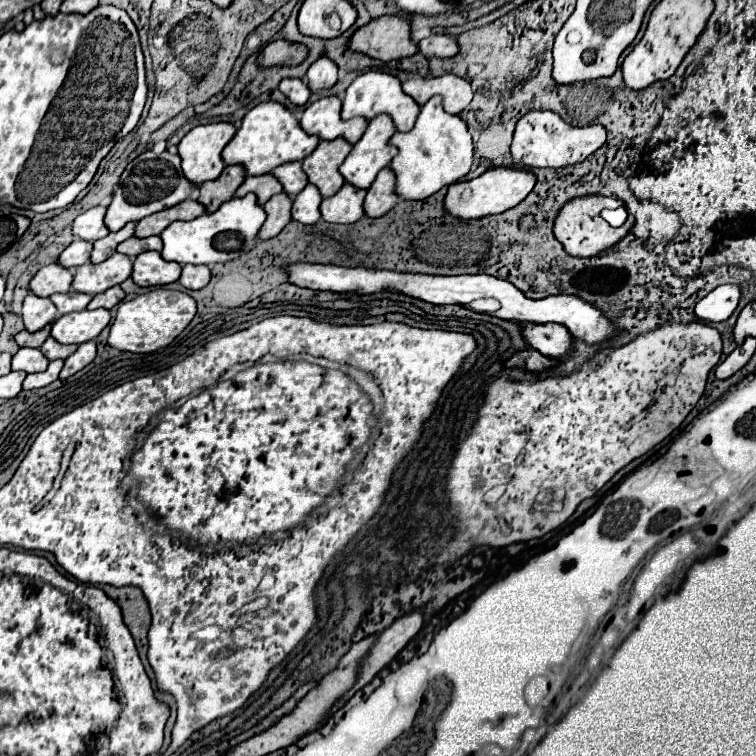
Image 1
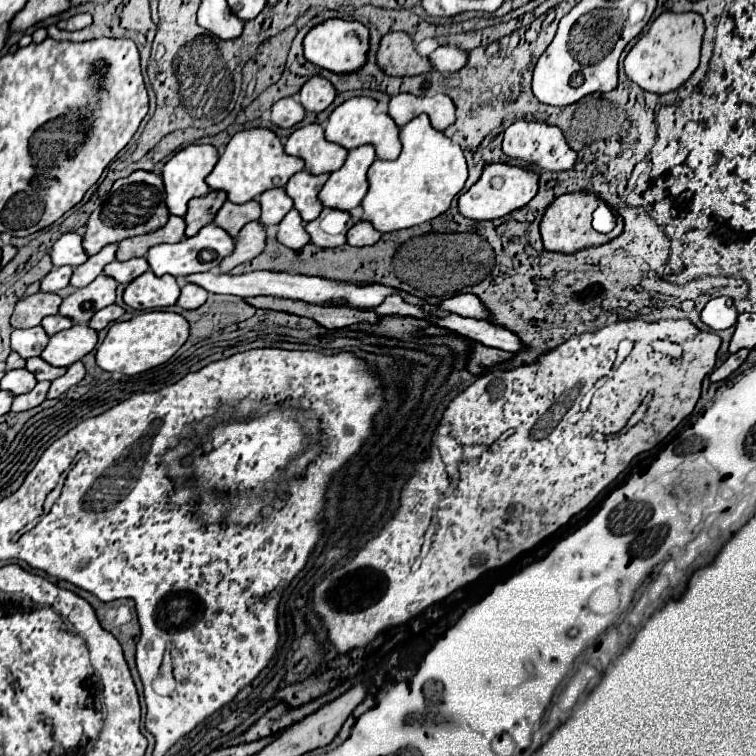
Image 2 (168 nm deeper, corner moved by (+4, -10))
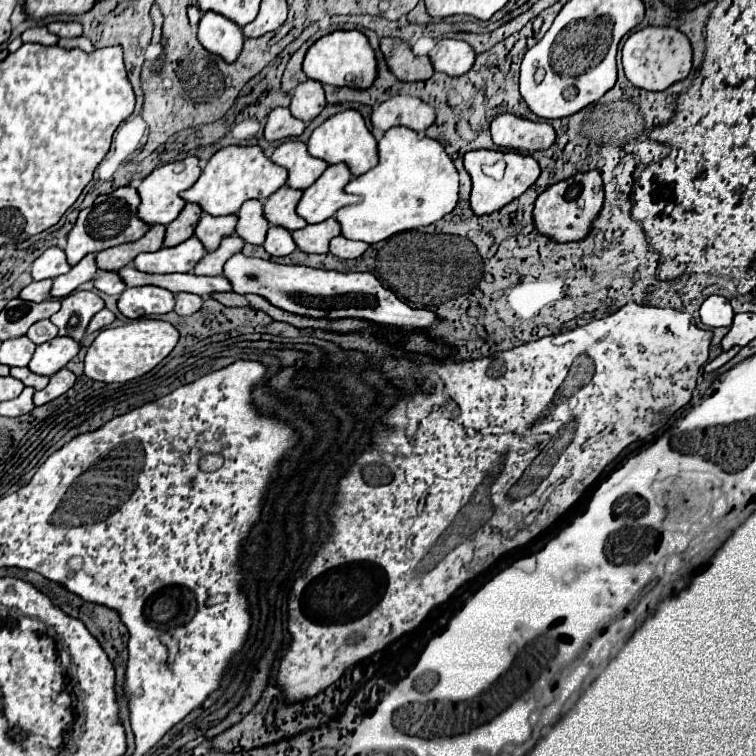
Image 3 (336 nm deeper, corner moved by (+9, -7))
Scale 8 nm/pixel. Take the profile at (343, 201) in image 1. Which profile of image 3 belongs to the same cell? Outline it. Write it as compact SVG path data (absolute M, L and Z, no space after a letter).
M329 218L319 224L309 224L301 230L293 232L293 240L299 250L307 254L325 254L329 252L329 242L333 236L339 234L339 222Z

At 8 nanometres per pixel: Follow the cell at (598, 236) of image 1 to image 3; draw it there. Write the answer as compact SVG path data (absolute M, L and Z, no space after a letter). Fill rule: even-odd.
M595 172L589 174L577 174L573 178L561 180L553 186L549 186L537 200L533 210L533 226L539 234L547 236L553 242L573 242L583 240L597 220L599 212L603 208L603 182L601 176ZM577 198L583 198L585 206L577 206Z

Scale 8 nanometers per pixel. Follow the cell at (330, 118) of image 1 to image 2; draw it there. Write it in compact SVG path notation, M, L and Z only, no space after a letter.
M306 125L302 129L296 129L286 145L284 151L288 155L300 157L304 161L304 169L312 175L322 175L322 173L334 173L336 169L342 167L346 159L346 151L340 151L340 147L332 147L322 133L322 125Z

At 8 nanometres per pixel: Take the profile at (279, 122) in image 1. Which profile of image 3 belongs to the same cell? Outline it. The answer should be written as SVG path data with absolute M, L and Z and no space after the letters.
M225 146L213 154L209 164L203 168L199 180L183 192L187 202L201 204L203 212L213 216L225 216L239 212L241 204L249 198L265 200L287 182L287 172L279 168L271 158L265 156L261 146Z

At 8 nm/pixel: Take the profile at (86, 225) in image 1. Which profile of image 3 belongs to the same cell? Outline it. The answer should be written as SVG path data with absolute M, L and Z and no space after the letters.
M59 246L47 248L31 266L31 276L33 280L43 280L43 278L57 278L61 274L67 274L71 266L67 264L67 256Z

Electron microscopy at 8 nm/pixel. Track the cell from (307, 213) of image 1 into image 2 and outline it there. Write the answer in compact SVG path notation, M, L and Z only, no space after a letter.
M290 211L280 223L278 223L278 233L276 233L278 243L282 243L284 247L290 247L294 251L298 251L300 247L304 247L310 239L308 233L304 229L304 221L300 219L300 215L296 215L296 211Z

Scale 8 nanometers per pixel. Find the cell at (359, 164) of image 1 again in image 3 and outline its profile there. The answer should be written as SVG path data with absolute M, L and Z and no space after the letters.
M347 164L329 166L321 178L303 192L297 214L303 216L309 224L317 224L331 218L339 208L355 204L359 198L345 192L349 180L351 172L347 172Z

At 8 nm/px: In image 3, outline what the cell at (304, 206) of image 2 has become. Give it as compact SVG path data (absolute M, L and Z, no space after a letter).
M281 186L277 192L273 192L267 200L265 200L265 216L271 224L283 226L287 230L297 230L307 226L307 222L303 218L299 218L299 214L295 212L295 206L299 204L299 198L303 196L303 190L297 188L287 188Z

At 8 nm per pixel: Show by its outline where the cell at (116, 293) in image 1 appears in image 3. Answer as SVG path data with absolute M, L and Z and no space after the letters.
M103 308L101 312L97 312L97 314L91 318L91 322L89 322L89 326L87 326L87 334L93 334L93 332L109 326L113 320L115 320L115 314L113 314L111 310Z

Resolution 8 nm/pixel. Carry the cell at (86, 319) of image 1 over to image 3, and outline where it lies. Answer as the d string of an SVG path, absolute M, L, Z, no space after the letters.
M55 336L47 344L37 346L37 350L29 362L29 368L35 374L53 376L57 370L67 366L67 362L71 358L75 358L79 354L79 350L81 350L81 342L65 338L65 336Z

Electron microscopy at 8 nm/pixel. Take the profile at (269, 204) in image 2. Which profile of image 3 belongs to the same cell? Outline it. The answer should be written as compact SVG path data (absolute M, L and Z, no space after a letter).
M247 200L241 210L237 212L237 236L241 236L249 244L263 244L265 234L269 230L267 220L263 220L263 202L261 200Z

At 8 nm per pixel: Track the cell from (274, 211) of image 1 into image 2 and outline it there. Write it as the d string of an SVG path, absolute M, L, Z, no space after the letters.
M258 221L248 223L248 225L238 233L234 251L232 251L228 257L222 259L220 271L222 271L222 273L230 273L236 265L258 257L260 251L264 249L264 243L266 243L266 231L264 231L264 227L260 227Z

